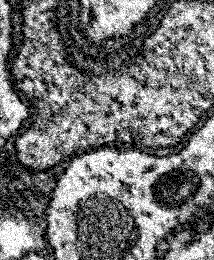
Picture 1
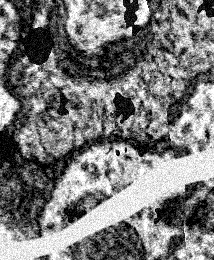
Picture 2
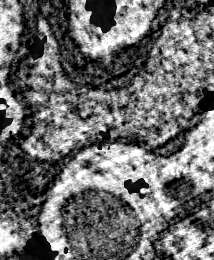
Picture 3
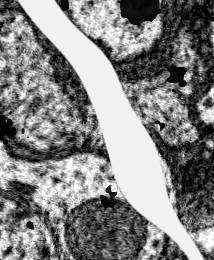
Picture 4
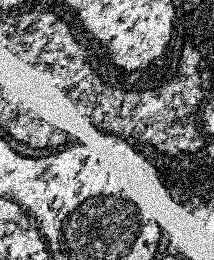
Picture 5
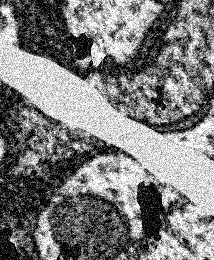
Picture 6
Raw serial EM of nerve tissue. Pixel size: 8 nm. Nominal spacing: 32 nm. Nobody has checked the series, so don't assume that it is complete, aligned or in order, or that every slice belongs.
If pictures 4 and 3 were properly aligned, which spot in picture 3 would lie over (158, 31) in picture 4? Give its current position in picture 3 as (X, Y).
(71, 33)

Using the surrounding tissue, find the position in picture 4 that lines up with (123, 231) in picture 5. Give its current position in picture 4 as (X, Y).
(132, 232)

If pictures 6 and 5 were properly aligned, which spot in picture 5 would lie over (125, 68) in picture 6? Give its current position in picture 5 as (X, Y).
(116, 83)

